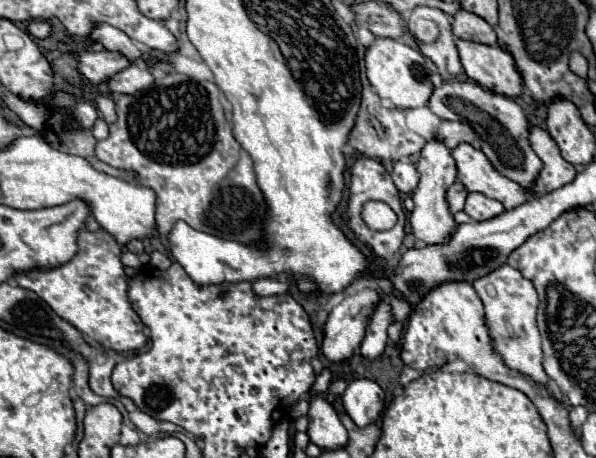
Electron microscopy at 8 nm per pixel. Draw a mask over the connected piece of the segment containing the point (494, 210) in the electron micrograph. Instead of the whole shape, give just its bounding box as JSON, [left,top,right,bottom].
[465,192,505,222]

